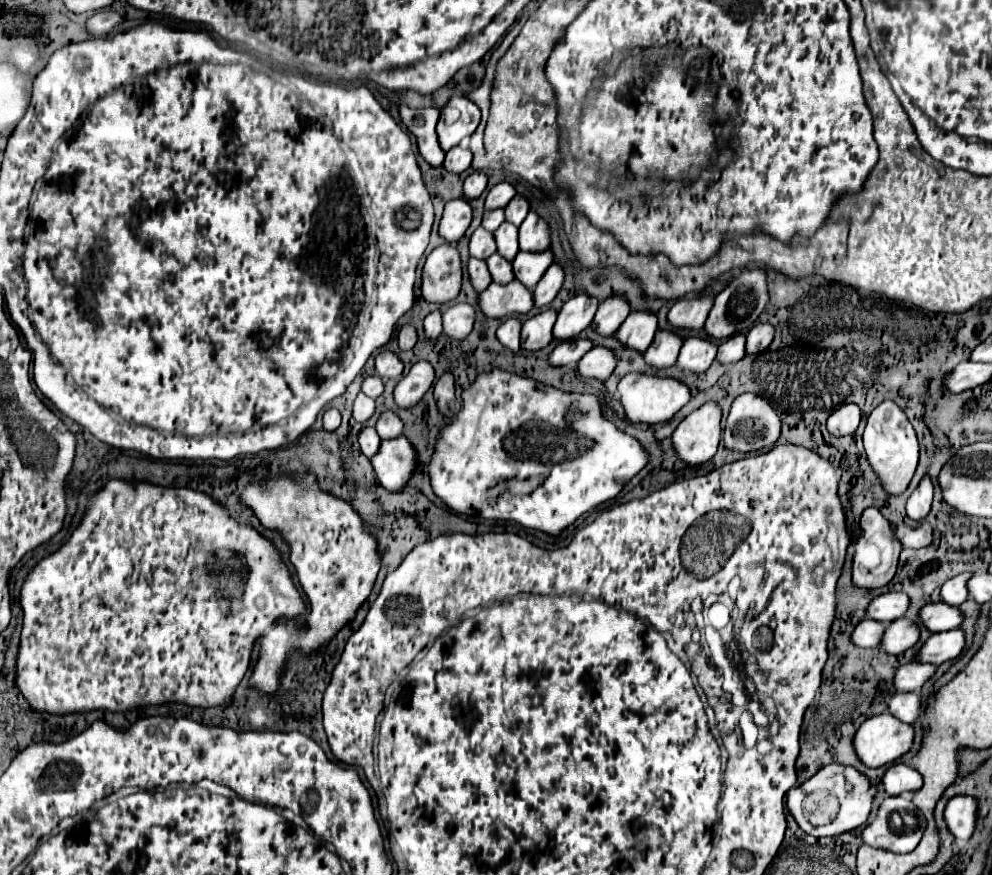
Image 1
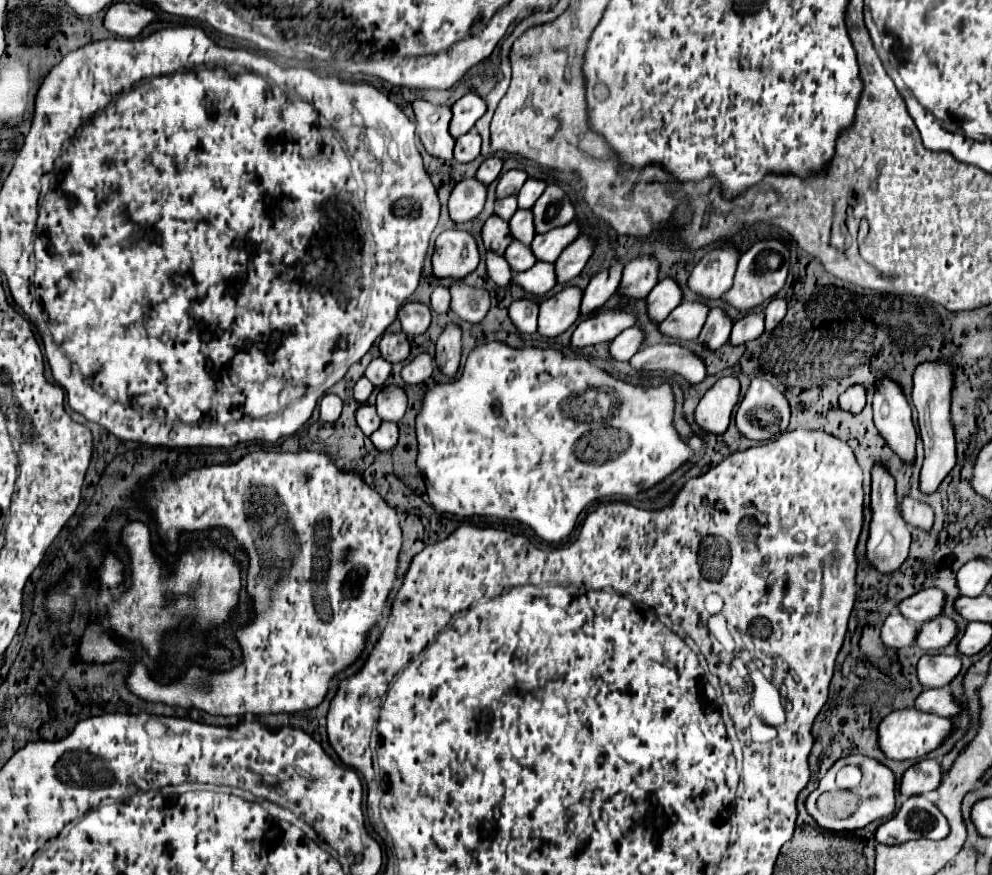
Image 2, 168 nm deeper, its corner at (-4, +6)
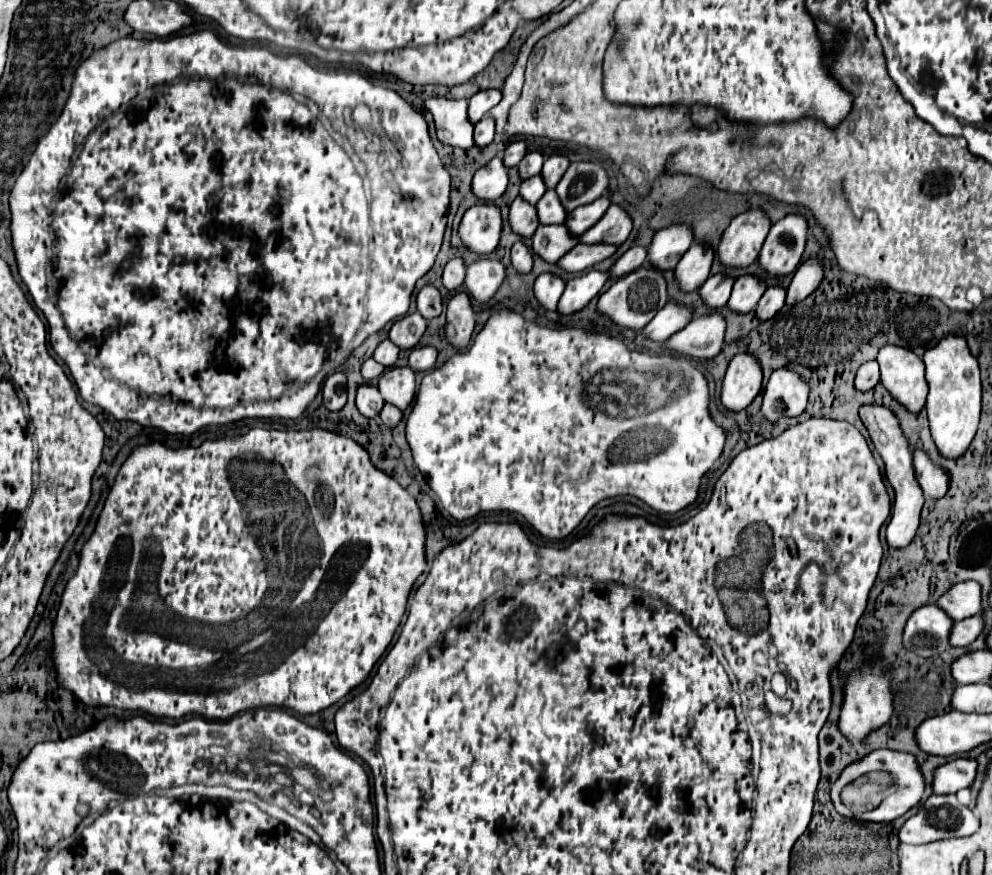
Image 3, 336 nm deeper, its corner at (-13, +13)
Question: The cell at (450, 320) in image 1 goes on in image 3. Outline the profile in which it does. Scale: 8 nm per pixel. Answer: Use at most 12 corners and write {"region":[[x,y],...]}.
{"region":[[482,257],[466,269],[466,291],[488,303],[504,281],[504,265]]}

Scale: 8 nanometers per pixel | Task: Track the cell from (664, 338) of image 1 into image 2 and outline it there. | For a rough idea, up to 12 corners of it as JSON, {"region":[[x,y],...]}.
{"region":[[681,302],[661,332],[695,340],[707,320],[705,302]]}

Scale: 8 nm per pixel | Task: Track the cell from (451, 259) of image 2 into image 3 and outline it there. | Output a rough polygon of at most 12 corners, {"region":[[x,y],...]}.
{"region":[[492,203],[470,207],[458,237],[470,253],[490,255],[502,217]]}

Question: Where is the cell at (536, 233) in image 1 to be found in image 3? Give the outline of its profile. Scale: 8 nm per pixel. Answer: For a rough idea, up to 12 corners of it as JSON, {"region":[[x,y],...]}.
{"region":[[574,163],[556,185],[566,213],[602,197],[608,175]]}

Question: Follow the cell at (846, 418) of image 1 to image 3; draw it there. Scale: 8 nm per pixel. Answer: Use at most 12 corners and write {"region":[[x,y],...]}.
{"region":[[864,363],[854,387],[860,393],[872,391],[880,381],[878,363]]}

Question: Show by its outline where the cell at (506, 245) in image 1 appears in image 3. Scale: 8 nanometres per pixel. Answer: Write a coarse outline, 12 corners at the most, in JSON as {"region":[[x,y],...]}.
{"region":[[554,191],[536,203],[540,225],[560,225],[566,211]]}

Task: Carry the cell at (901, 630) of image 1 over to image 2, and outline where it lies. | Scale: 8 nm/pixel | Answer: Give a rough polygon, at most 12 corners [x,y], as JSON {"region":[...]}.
{"region":[[947,616],[925,622],[917,634],[923,650],[941,650],[957,636]]}

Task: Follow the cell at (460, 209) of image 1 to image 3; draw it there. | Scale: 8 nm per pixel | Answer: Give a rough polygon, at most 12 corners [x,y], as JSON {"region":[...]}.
{"region":[[502,157],[480,167],[472,193],[480,201],[496,201],[508,185]]}

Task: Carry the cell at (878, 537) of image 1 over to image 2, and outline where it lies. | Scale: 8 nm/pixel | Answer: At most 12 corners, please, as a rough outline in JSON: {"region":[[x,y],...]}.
{"region":[[871,472],[873,520],[867,558],[895,572],[909,554],[911,528],[899,514],[895,480]]}

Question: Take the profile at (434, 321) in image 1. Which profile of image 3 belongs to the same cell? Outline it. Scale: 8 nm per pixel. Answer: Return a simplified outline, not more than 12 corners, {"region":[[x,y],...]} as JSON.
{"region":[[462,259],[448,261],[442,285],[448,291],[464,283]]}

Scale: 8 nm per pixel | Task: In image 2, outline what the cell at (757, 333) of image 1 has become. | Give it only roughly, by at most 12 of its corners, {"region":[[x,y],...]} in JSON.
{"region":[[783,298],[765,308],[765,330],[771,332],[787,312]]}

